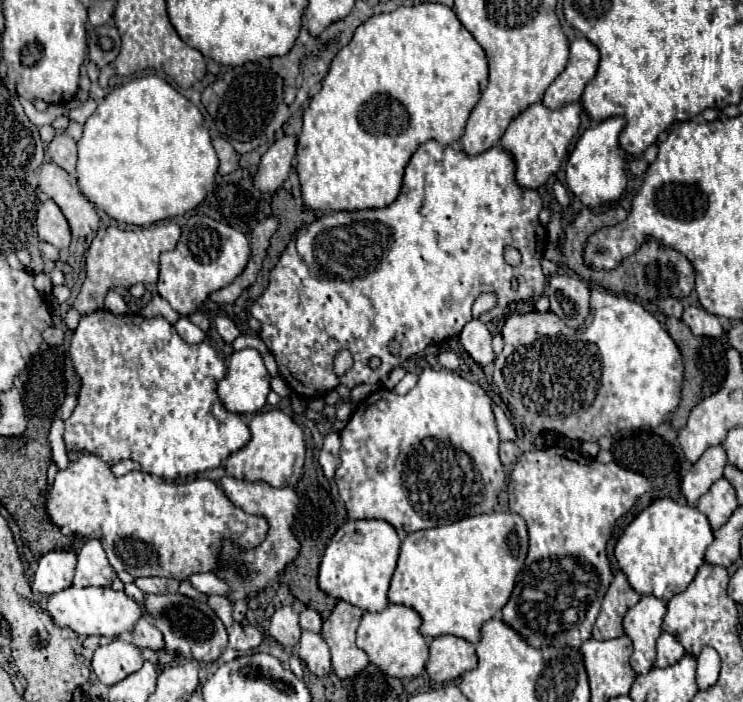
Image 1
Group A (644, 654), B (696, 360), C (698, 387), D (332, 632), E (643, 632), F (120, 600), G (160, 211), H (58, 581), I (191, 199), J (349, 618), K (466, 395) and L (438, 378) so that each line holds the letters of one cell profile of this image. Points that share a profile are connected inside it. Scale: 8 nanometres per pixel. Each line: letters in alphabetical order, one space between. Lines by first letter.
A E
B C
D J
F
G I
H
K L

